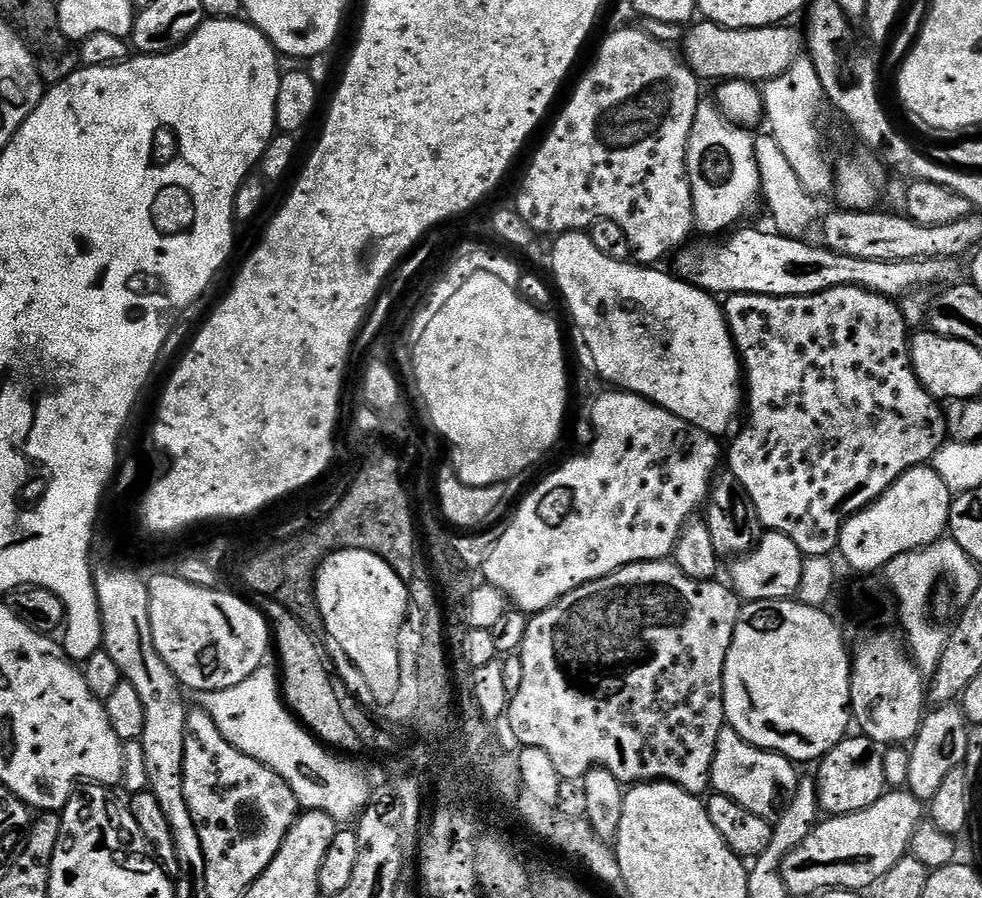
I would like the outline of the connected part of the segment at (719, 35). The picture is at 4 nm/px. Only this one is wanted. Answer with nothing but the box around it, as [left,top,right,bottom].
[682,19,805,86]

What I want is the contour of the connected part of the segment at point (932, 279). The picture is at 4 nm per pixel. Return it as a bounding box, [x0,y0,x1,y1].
[674,227,957,298]

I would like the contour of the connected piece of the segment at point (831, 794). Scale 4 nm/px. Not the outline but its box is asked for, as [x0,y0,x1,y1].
[814,734,886,816]

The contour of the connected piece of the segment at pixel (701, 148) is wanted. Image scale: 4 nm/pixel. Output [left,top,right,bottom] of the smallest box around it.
[688,102,759,233]

